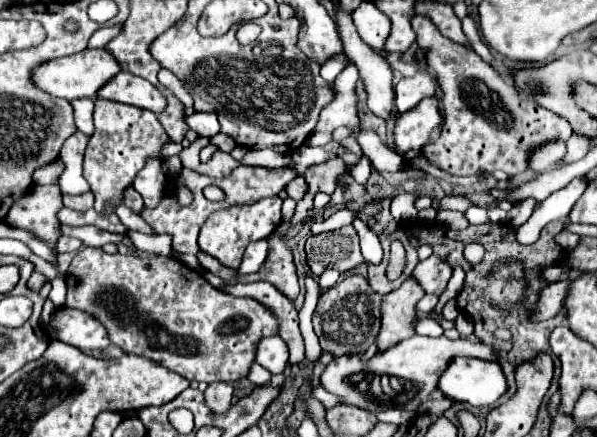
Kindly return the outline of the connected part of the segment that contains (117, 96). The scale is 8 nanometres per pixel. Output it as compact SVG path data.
M129 71L117 73L117 77L113 77L113 81L109 81L109 85L105 85L105 89L101 89L101 93L97 95L111 101L135 105L139 109L149 109L157 115L167 107L167 99L155 85Z

